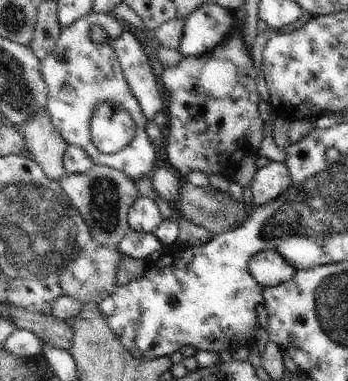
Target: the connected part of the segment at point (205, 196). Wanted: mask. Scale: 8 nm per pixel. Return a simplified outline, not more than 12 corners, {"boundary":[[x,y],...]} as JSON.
{"boundary":[[183,182],[185,219],[217,235],[235,229],[249,207]]}

